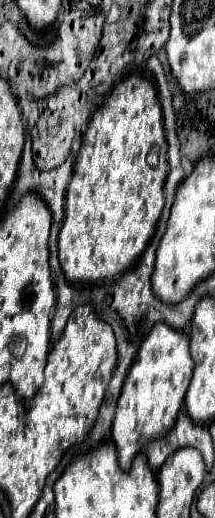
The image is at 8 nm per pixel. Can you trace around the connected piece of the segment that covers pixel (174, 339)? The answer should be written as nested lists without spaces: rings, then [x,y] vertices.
[[[155,323],[135,355],[135,361],[125,377],[113,419],[113,441],[123,469],[131,467],[133,457],[145,449],[147,439],[163,435],[163,431],[167,431],[165,427],[175,423],[175,415],[183,405],[193,371],[187,339],[187,333],[167,327],[167,323]]]

